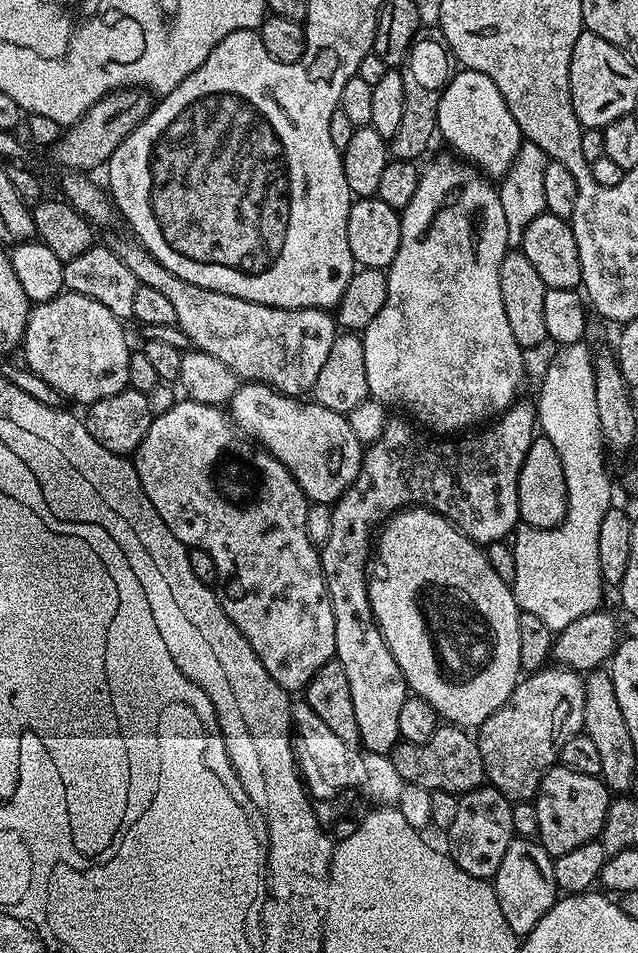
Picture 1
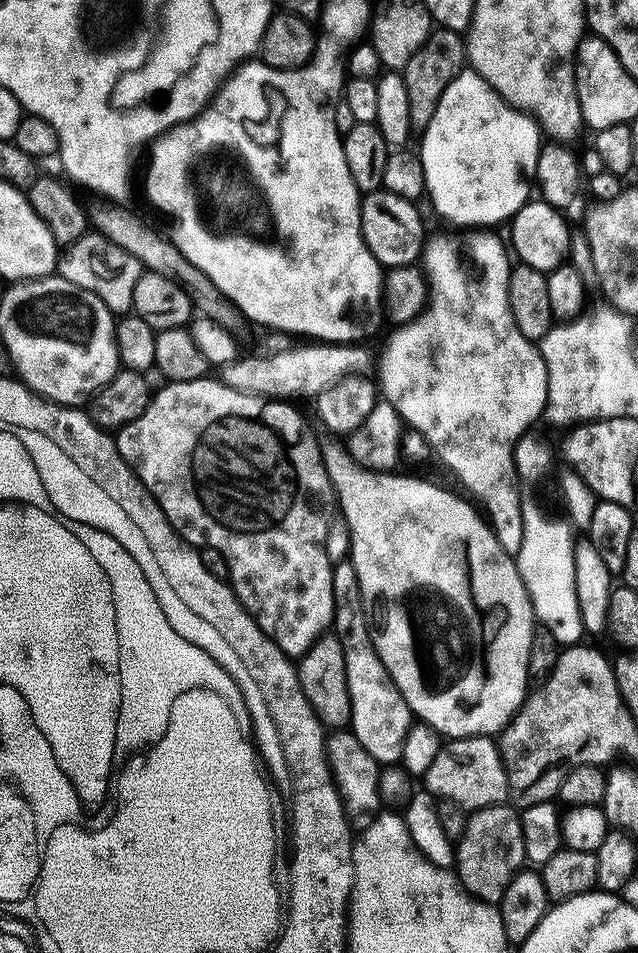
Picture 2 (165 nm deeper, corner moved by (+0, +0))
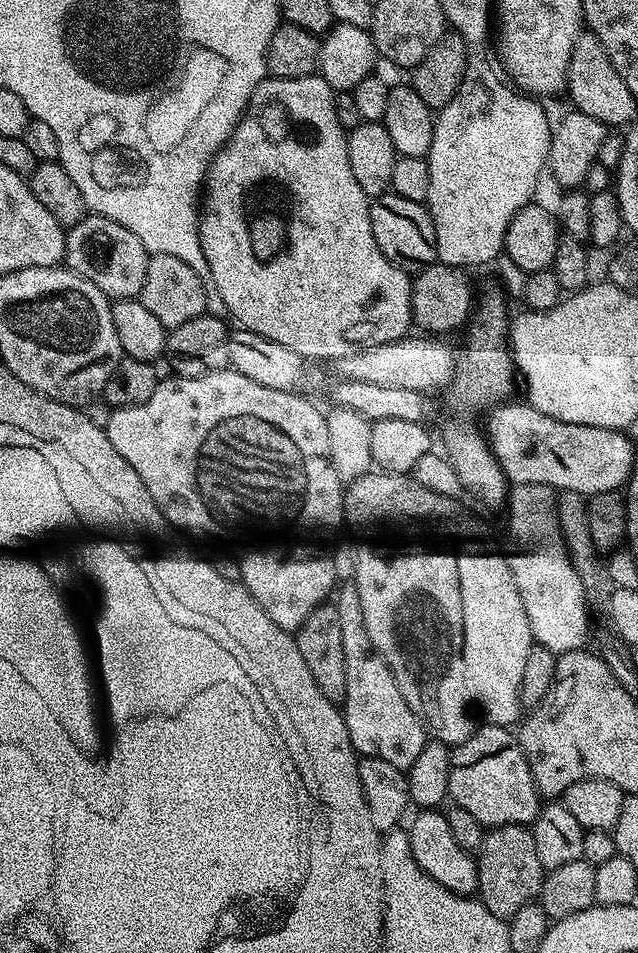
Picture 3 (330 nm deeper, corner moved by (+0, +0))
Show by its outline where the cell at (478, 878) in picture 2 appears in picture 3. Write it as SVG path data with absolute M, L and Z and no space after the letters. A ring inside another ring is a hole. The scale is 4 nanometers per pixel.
M507 824L489 829L482 838L476 853L477 897L491 914L510 918L524 904L535 899L544 880L545 869L541 866L529 827Z

